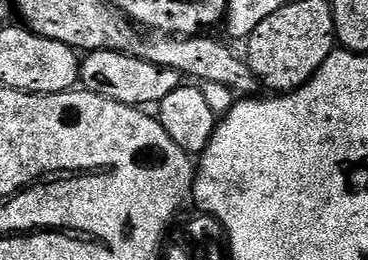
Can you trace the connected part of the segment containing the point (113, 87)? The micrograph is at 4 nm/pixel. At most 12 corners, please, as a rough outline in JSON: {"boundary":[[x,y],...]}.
{"boundary":[[113,49],[81,60],[79,84],[123,105],[156,107],[182,83],[170,67]]}

